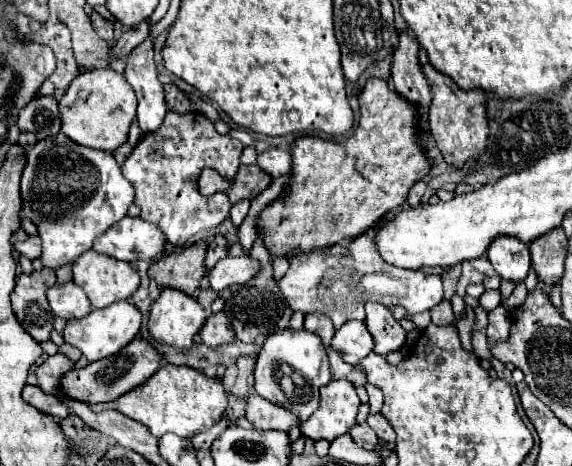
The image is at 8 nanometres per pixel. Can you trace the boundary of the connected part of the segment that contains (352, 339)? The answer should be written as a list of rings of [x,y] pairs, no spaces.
[[[348,320],[340,330],[336,330],[332,348],[344,356],[344,362],[356,364],[360,358],[366,358],[374,350],[374,338],[364,322]]]

